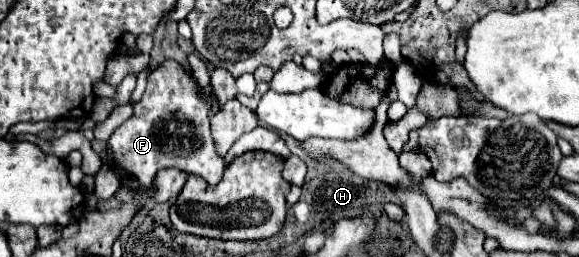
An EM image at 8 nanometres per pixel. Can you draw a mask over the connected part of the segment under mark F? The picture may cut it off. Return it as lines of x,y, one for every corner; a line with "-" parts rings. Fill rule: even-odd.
163,61
149,73
147,89
133,105
133,115
109,137
113,161
123,171
139,179
141,185
149,185
155,173
165,167
177,167
187,173
201,175
209,185
217,185
221,181
225,167
213,147
209,131
209,105
197,95
197,89
199,85
195,85
195,79
177,61
-
183,123
191,127
185,135
177,131
177,125

